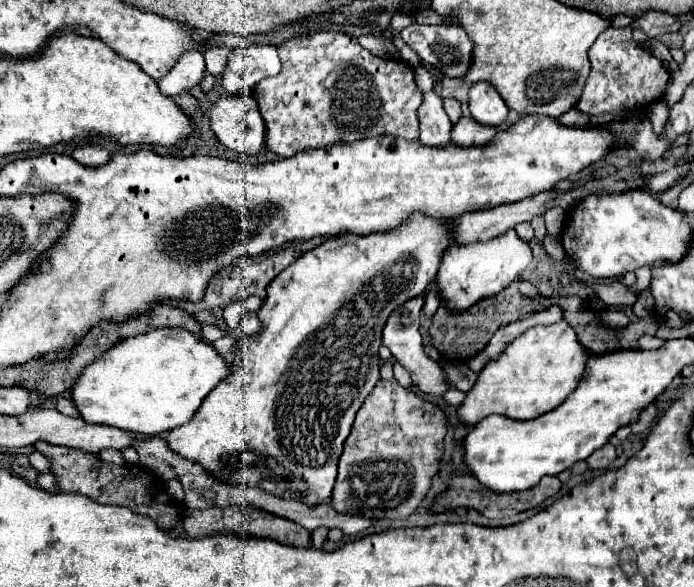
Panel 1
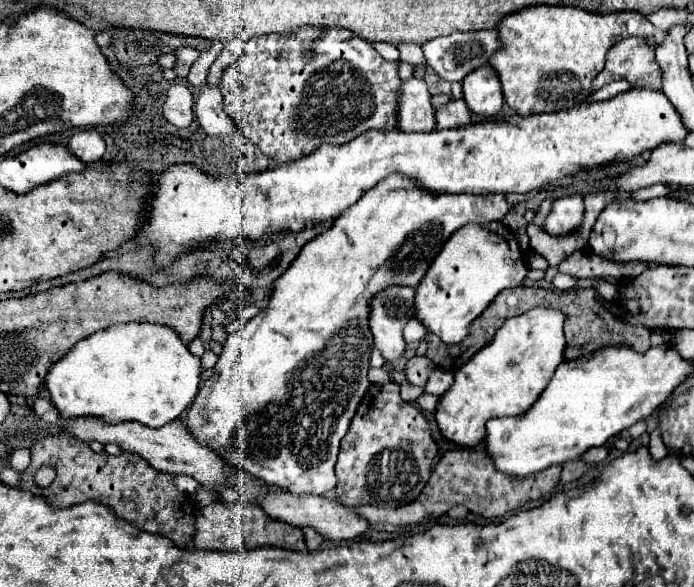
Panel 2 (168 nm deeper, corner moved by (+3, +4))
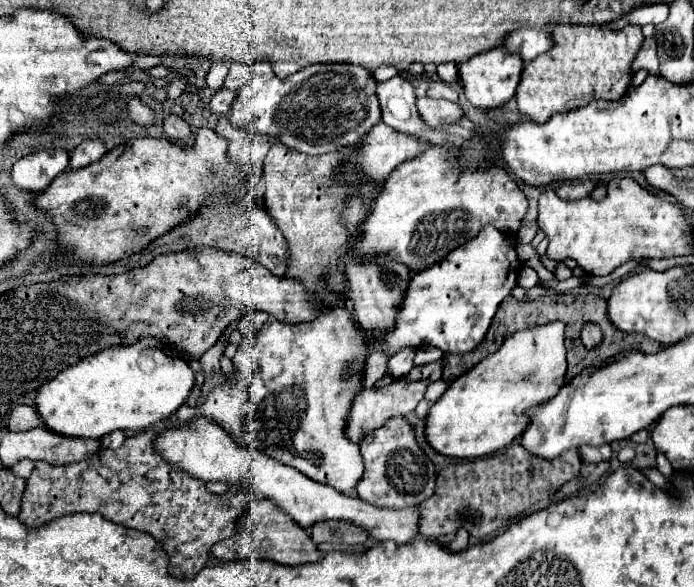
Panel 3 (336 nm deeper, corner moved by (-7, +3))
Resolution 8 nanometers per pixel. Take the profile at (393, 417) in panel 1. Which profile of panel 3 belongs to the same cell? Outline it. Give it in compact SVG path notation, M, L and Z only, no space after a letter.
M390 417L382 427L370 431L360 441L364 475L356 485L358 497L366 503L386 509L404 509L428 499L434 491L434 463L420 449L414 427L404 417Z

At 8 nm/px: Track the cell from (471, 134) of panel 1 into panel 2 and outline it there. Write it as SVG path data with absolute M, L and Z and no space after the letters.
M450 100L446 106L434 108L434 116L436 116L438 130L470 124L470 110L464 100Z

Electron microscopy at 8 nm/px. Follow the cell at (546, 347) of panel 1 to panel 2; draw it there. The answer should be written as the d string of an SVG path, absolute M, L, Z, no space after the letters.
M532 308L516 318L508 318L494 340L454 374L454 384L440 396L434 414L440 434L456 446L472 448L486 438L486 422L490 418L518 416L528 410L564 360L562 324L564 314L552 308Z

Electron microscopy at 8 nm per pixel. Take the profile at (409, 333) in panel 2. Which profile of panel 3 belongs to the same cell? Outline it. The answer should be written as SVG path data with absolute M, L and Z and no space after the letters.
M402 347L398 353L394 353L388 361L388 375L396 377L404 377L412 367L414 367L414 355L416 355L416 347Z

